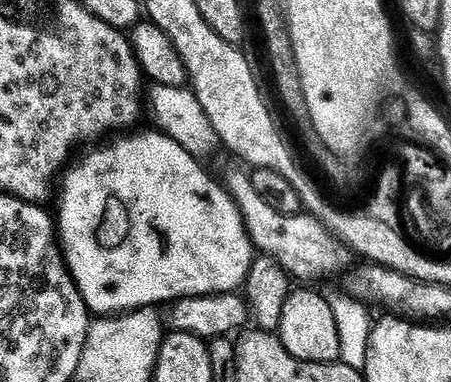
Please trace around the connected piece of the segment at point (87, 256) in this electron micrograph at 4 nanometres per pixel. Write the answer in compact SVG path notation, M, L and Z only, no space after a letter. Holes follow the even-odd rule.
M161 131L155 133L141 133L138 137L131 137L111 149L93 154L82 165L77 166L65 179L65 194L61 197L61 221L59 217L59 244L65 254L65 264L69 267L69 274L73 276L85 305L93 315L111 315L146 307L161 307L164 301L176 303L184 297L207 297L217 294L234 293L242 288L247 275L253 266L255 250L253 241L245 229L245 219L233 194L224 184L221 185L213 177L205 174L200 160L186 151L175 139L166 136ZM125 201L125 217L129 226L125 229L125 238L121 241L121 204Z

